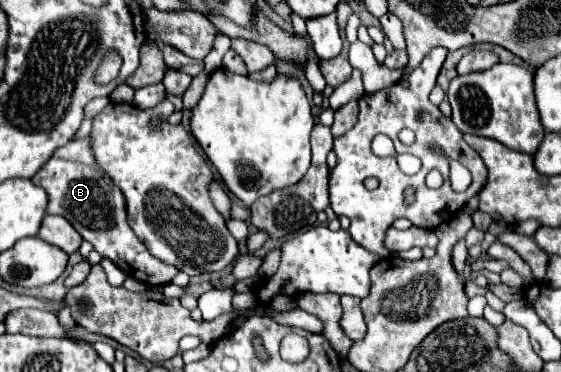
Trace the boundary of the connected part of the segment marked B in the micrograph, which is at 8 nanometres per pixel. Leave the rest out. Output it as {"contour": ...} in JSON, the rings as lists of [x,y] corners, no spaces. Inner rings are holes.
{"contour":[[[91,137],[73,139],[71,143],[55,151],[55,155],[39,169],[39,173],[31,181],[43,187],[49,195],[47,213],[63,215],[67,221],[71,221],[79,235],[89,241],[101,257],[107,257],[115,265],[119,265],[125,275],[135,277],[147,285],[167,285],[179,273],[177,267],[151,257],[147,247],[129,227],[127,211],[123,209],[123,193],[119,191],[119,187],[115,187],[115,183],[111,183],[111,177],[105,175],[105,171],[95,163]]]}

